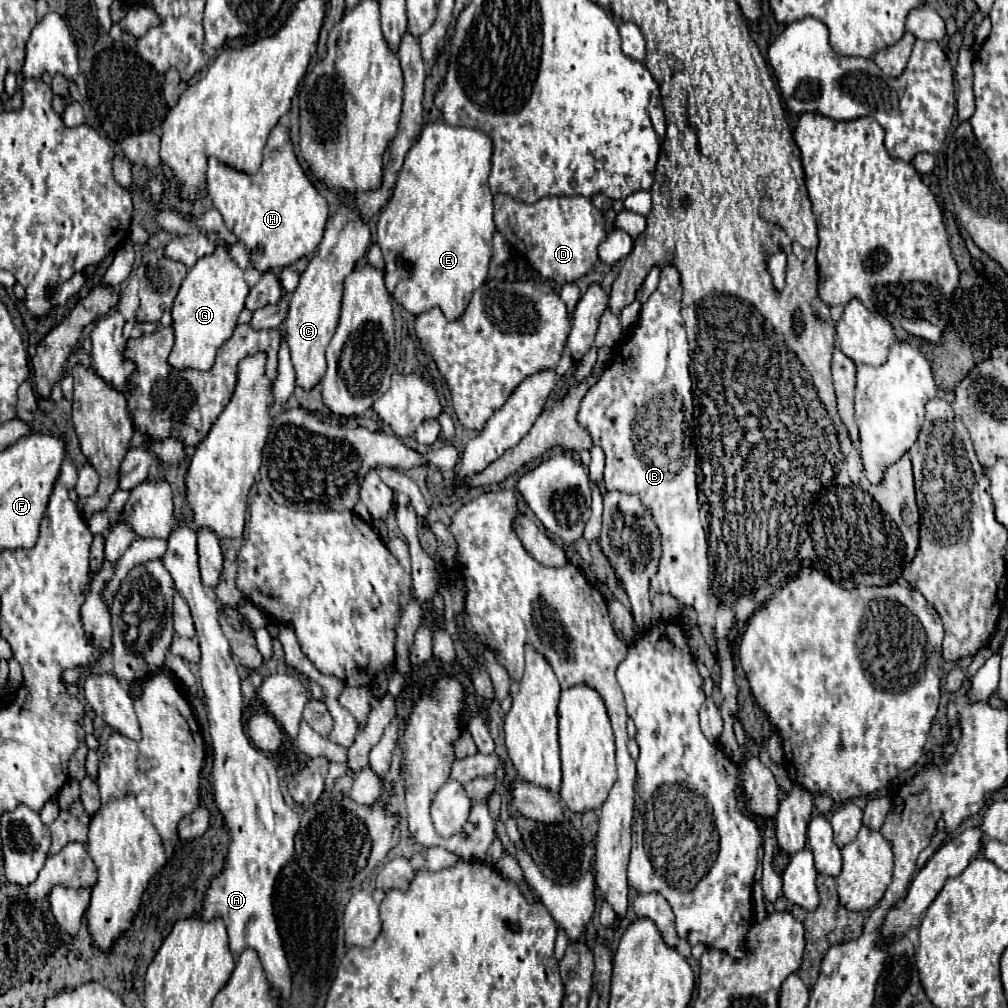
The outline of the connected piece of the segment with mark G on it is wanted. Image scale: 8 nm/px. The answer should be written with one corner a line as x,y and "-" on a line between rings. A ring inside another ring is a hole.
219,238
215,252
197,260
183,280
175,298
171,316
175,328
175,346
169,356
169,364
175,368
209,370
213,366
219,346
233,334
237,316
245,306
249,284
243,278
243,270
229,254
229,244

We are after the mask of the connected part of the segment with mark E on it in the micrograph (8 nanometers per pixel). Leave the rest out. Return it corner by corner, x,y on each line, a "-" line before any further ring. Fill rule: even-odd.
429,122
423,126
417,142
411,146
411,150
405,156
405,164
399,172
395,190
391,200
387,202
387,206
383,208
379,222
377,222
377,244
381,246
383,252
383,260
385,260
385,286
389,290
389,294
411,314
421,314
427,312
435,306
439,306
445,314
447,320
455,320
457,316
463,314
463,310
469,304
471,294
485,282
487,278
487,270
489,270
489,260
493,254
493,234
495,234
495,224
493,224
493,194
489,190
487,178
489,178
489,168
491,168
491,154
493,154
493,142
489,140
489,136
485,136
485,132
477,130
477,128
465,128
465,126
449,126
447,122

